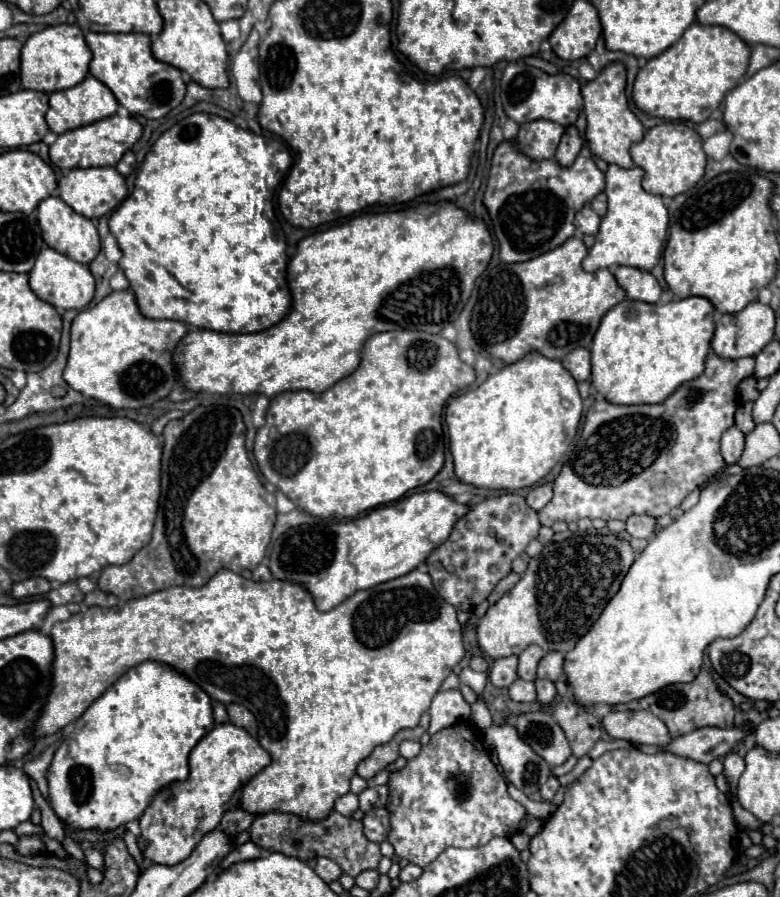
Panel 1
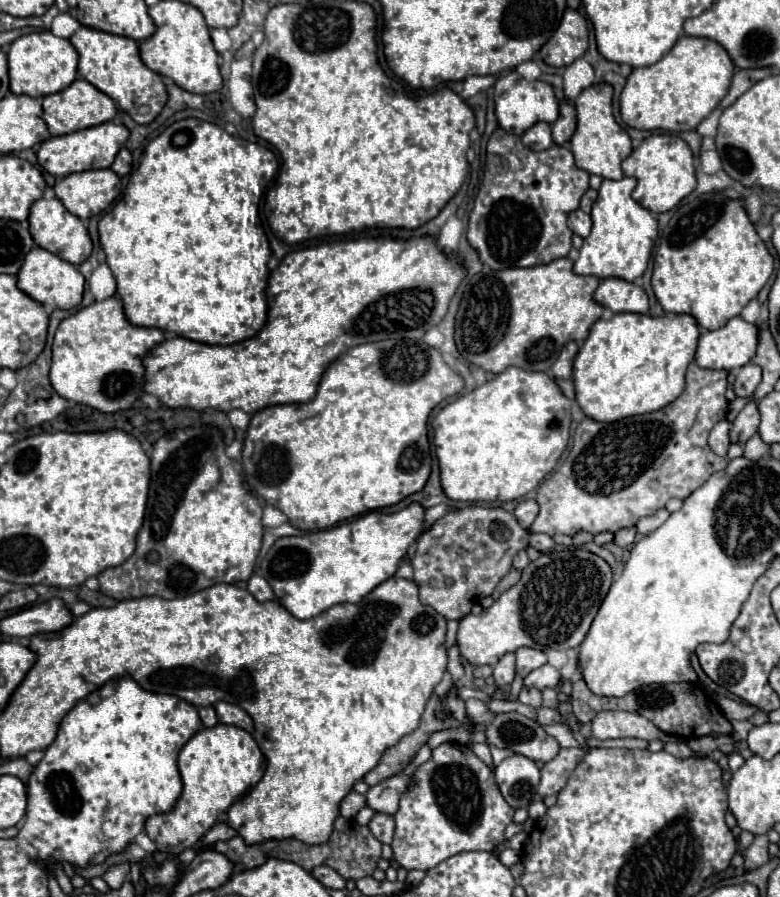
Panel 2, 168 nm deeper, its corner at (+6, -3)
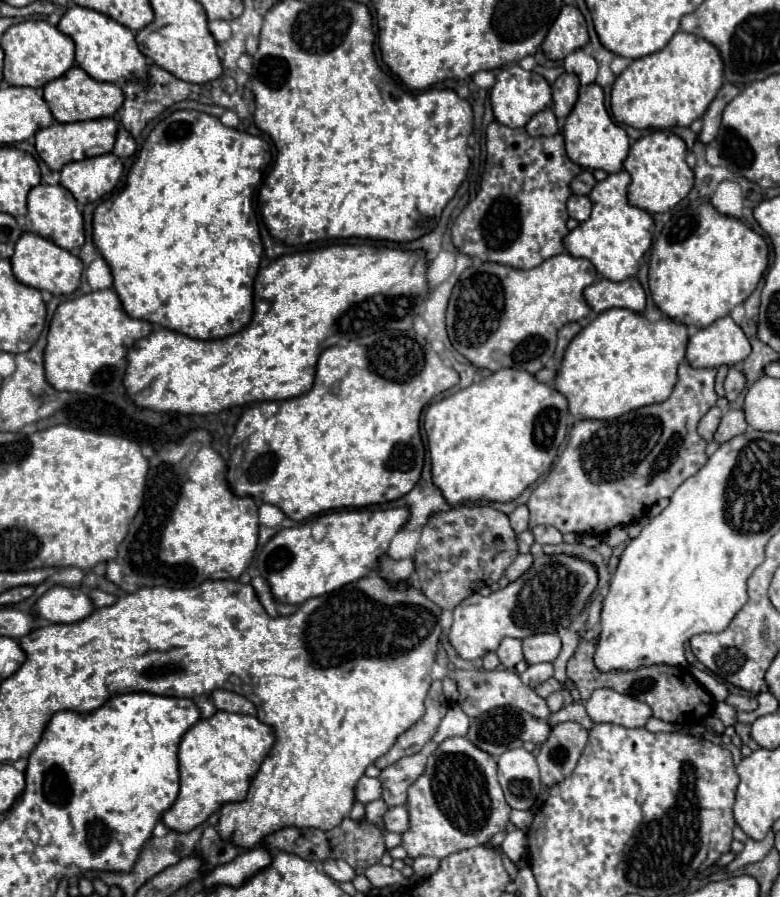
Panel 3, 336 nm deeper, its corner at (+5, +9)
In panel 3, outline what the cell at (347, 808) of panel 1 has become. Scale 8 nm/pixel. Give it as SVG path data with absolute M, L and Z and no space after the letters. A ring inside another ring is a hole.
M361 776L357 786L355 786L355 798L357 798L357 802L363 802L363 804L381 798L381 784L379 784L379 780Z

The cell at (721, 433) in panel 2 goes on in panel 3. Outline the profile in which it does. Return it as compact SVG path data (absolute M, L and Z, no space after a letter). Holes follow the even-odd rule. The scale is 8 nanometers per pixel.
M713 406L713 408L701 418L701 422L699 422L699 426L697 426L697 432L699 432L707 442L713 440L715 432L717 432L717 428L719 428L721 416L723 416L723 412L721 412L717 406Z

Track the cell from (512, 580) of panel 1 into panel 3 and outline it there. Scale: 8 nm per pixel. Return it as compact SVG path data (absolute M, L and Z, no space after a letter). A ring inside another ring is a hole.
M519 554L519 556L513 560L513 564L505 570L505 578L507 578L509 582L517 580L517 578L531 566L531 560L533 560L531 554Z

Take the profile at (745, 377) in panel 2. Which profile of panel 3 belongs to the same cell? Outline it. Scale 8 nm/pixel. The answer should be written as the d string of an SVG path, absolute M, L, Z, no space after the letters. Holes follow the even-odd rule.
M731 366L729 372L727 372L727 378L725 378L725 390L727 390L727 400L733 402L745 388L747 384L747 378L745 378L745 372L739 368L739 366Z

